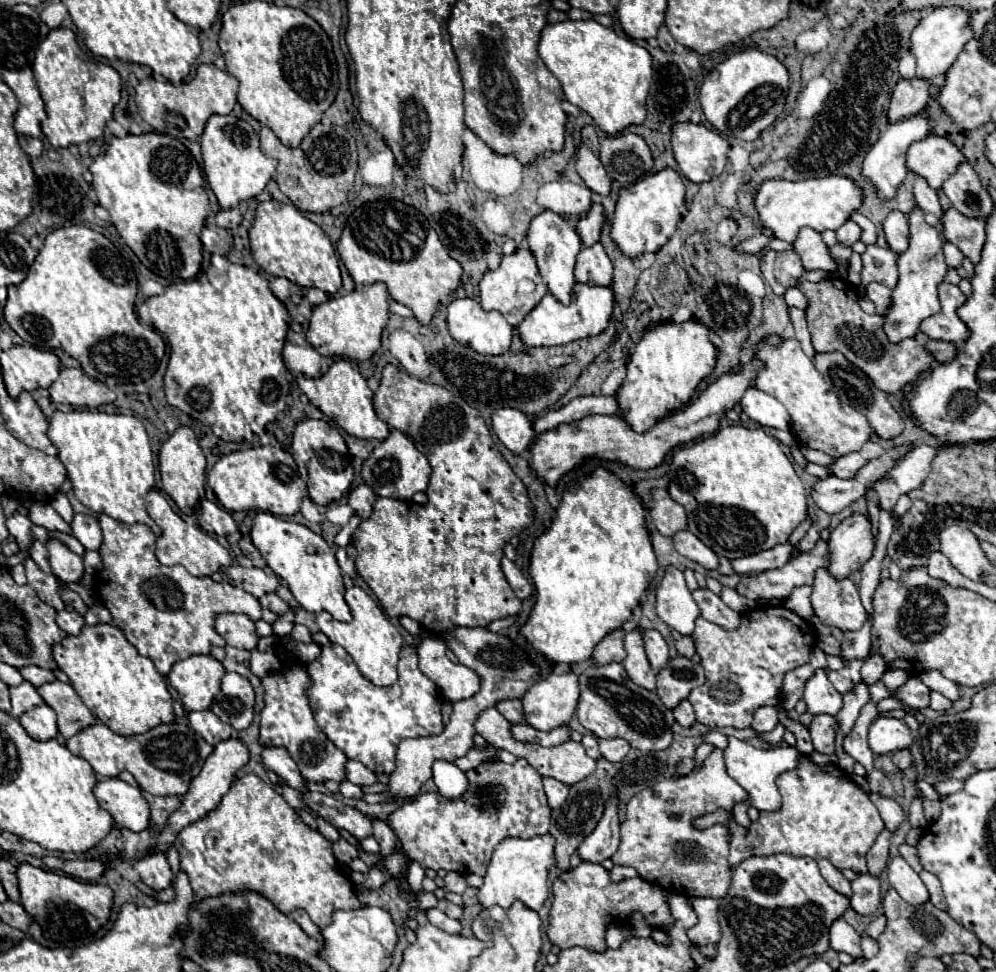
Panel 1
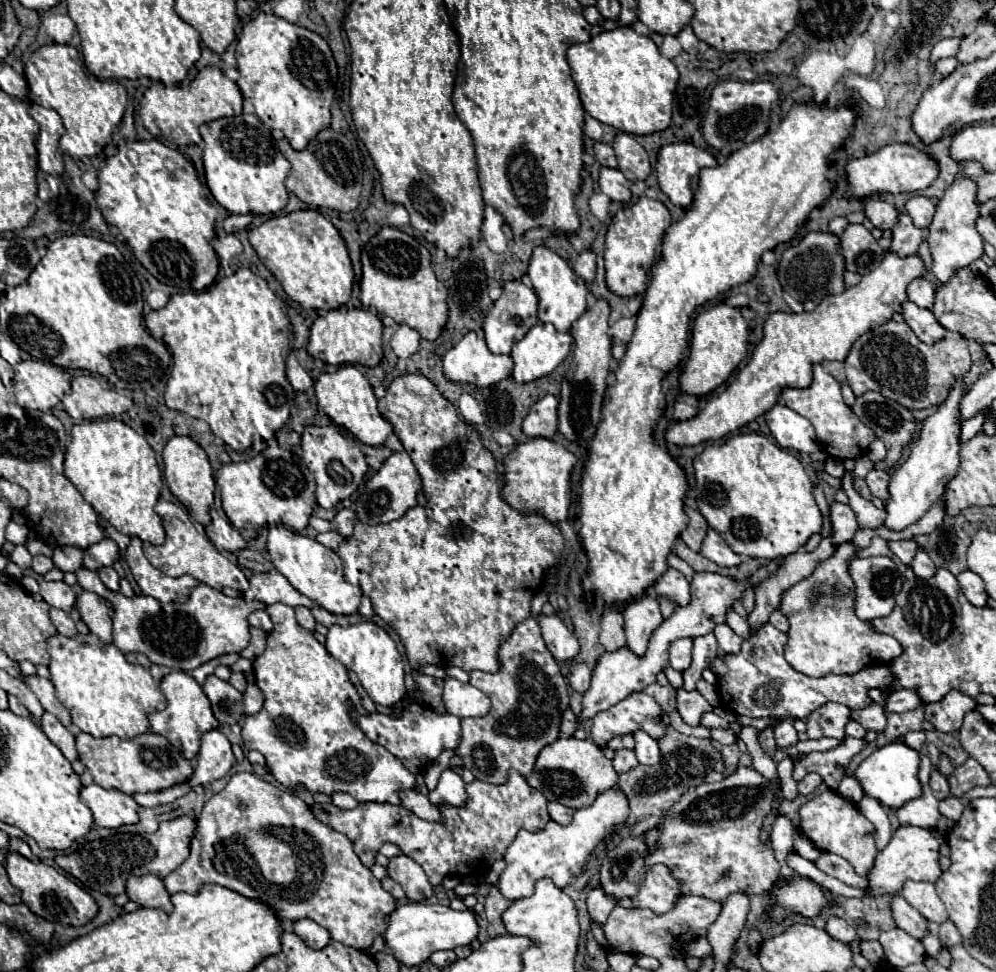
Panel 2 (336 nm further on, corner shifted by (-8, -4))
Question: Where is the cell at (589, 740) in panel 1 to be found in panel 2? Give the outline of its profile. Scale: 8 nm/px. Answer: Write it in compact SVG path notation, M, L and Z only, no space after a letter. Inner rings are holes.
M620 749L620 751L616 751L616 753L614 753L612 765L614 765L616 773L624 773L624 771L628 771L628 769L636 767L636 765L638 765L638 761L636 761L636 755L634 755L630 749Z

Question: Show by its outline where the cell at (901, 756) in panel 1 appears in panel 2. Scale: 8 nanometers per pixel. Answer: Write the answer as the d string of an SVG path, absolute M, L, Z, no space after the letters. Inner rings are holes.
M932 769L932 773L930 773L930 787L932 787L932 793L936 799L946 799L950 795L948 779L938 769Z

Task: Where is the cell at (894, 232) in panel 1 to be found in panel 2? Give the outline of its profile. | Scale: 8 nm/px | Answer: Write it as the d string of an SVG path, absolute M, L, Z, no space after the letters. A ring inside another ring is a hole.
M914 195L912 199L906 201L904 205L906 213L912 217L912 223L918 227L918 229L926 229L934 217L934 211L936 211L936 205L934 201L930 201L928 197L922 197L922 195Z

